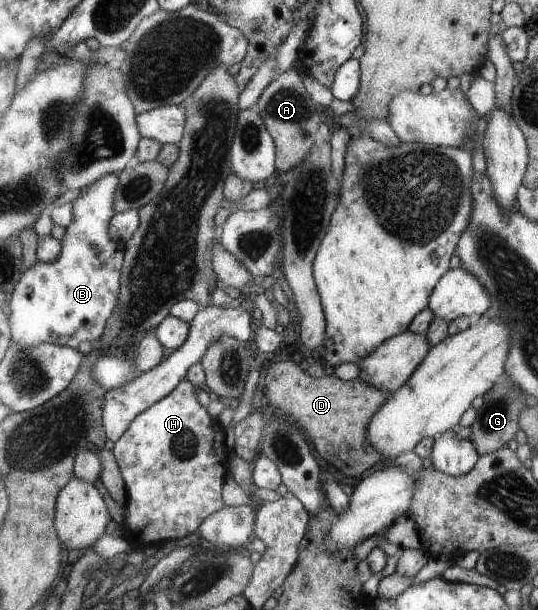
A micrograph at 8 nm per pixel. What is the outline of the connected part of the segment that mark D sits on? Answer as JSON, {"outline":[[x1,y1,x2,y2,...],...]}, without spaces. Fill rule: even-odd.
{"outline":[[280,361,272,365,266,373,266,382,265,401,297,419,316,453,320,453,324,461,334,465,344,475,358,477,382,459,384,453,378,451,368,439,368,426,386,399,391,397,390,392,372,387,359,379,340,380,334,374,314,379,292,361]]}

